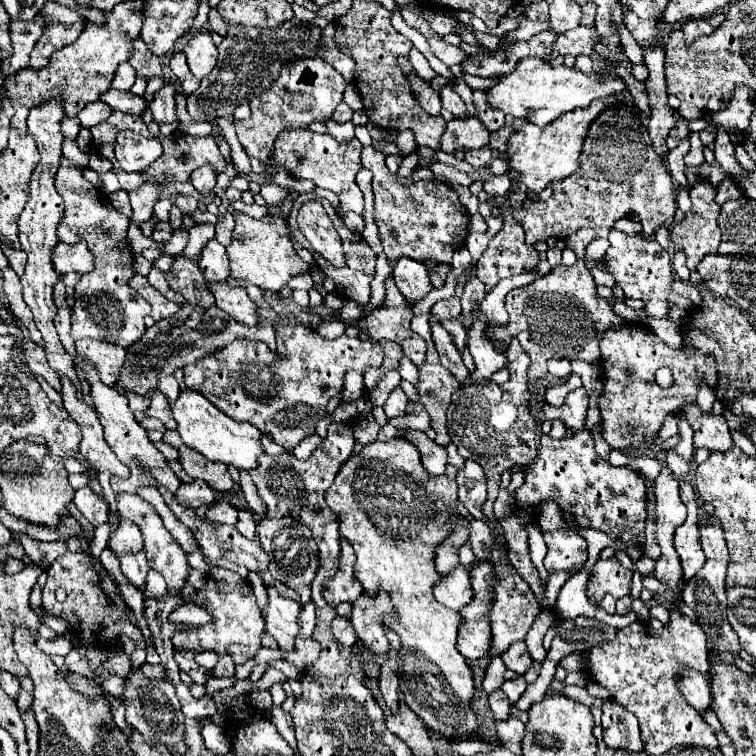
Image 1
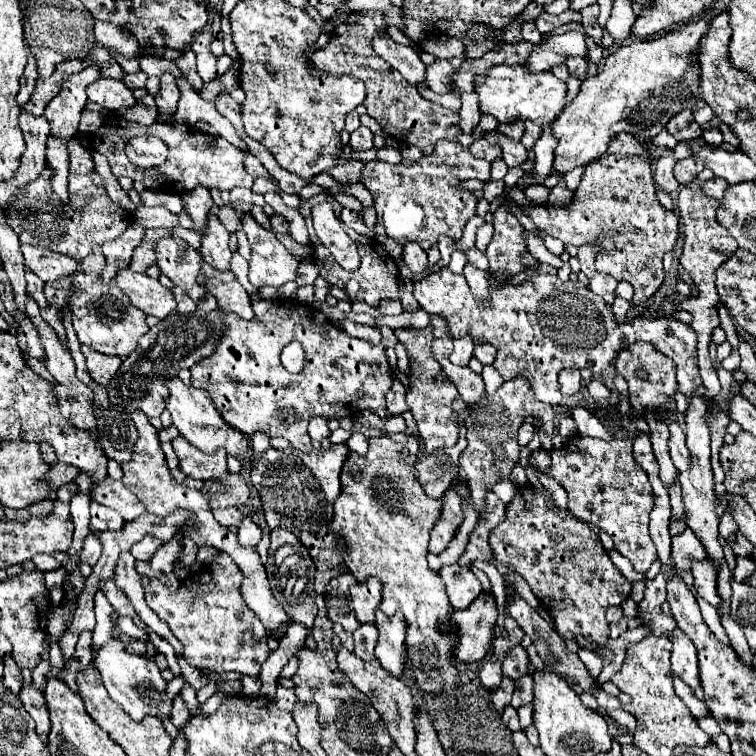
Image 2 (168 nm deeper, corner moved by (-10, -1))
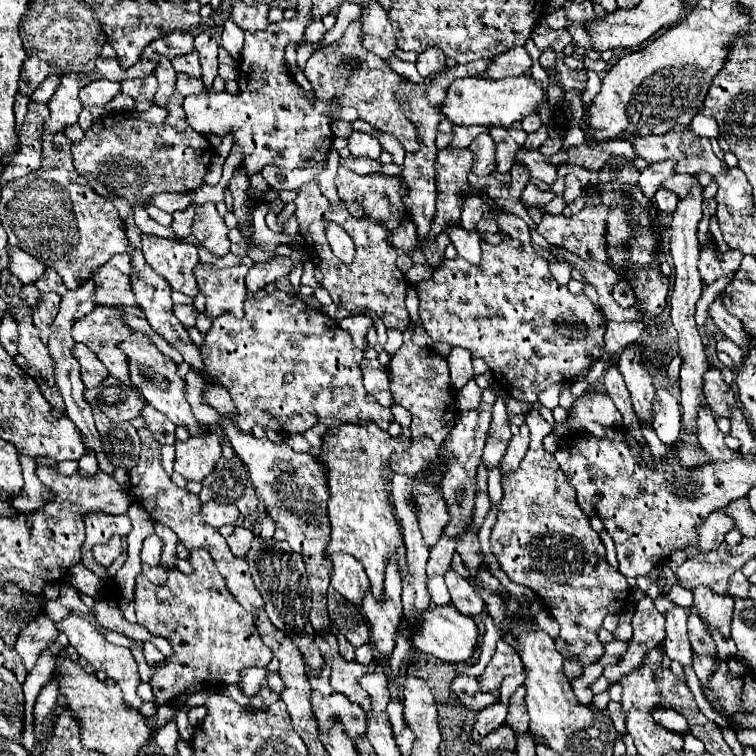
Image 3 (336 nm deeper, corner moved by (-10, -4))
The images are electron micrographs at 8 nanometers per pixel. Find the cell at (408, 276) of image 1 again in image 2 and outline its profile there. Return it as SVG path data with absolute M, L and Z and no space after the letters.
M407 242L407 246L403 246L403 262L413 272L427 272L427 254L417 242Z

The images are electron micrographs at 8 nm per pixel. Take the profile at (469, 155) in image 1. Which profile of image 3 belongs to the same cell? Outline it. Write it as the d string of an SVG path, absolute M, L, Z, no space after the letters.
M479 135L469 149L475 155L475 167L473 173L483 177L483 175L491 175L495 171L495 143L491 141L489 135Z

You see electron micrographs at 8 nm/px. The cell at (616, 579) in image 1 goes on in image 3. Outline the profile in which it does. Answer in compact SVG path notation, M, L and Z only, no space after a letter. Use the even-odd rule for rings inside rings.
M531 409L525 423L531 431L531 445L519 469L501 479L503 499L491 531L491 549L507 577L527 585L557 619L561 633L555 639L555 647L559 653L563 657L577 657L583 665L589 665L605 653L597 631L603 627L607 613L621 613L625 609L629 583L607 563L605 547L591 529L589 517L581 513L575 491L567 485L555 457L543 449L543 437L553 427L537 409ZM549 565L569 565L571 573L565 575L563 583L551 581Z

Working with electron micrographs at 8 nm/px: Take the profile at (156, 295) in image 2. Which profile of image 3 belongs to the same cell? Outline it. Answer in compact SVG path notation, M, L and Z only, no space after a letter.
M107 263L99 267L91 277L97 283L97 293L95 293L97 305L127 305L127 307L137 305L129 275L121 273L113 265Z

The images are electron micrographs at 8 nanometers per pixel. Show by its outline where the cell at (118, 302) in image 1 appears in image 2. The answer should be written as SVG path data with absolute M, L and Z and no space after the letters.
M71 138L67 146L71 160L67 206L63 206L63 202L59 202L55 194L51 194L51 170L45 168L35 182L21 186L19 194L11 198L11 206L7 206L5 210L7 224L15 230L21 244L49 248L51 252L67 254L79 262L79 270L71 276L73 294L67 296L67 306L73 314L73 326L77 330L79 342L95 348L101 354L127 358L127 354L135 350L137 340L149 330L149 326L145 322L145 314L139 308L131 306L129 298L121 294L115 284L101 284L99 274L105 266L105 256L101 252L103 242L121 236L133 216L117 206L107 196L105 188L97 188L91 182L93 160L91 154L81 146L81 142L77 138Z

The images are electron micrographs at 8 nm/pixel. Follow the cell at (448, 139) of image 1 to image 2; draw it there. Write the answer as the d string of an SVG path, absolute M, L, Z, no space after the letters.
M489 132L489 134L483 134L483 138L491 144L499 144L503 148L503 160L507 166L519 166L527 160L527 148L521 144L521 142L515 142L499 132Z

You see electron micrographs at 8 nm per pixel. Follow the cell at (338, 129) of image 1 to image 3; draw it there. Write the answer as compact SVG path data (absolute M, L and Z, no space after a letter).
M359 131L351 133L347 147L355 157L371 157L371 159L377 159L383 149L377 137L371 137L371 135L365 135Z

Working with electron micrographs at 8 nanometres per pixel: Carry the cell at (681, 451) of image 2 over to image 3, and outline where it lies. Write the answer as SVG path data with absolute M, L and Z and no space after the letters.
M659 389L653 405L653 429L659 439L671 449L681 437L681 413L679 401L669 391Z

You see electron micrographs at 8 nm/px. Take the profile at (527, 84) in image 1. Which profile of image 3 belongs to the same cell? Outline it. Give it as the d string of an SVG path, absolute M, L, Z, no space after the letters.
M465 77L455 79L447 89L441 113L455 125L501 125L509 127L513 121L523 121L527 115L539 111L539 103L545 99L541 81L533 77L513 77L513 79L483 79Z

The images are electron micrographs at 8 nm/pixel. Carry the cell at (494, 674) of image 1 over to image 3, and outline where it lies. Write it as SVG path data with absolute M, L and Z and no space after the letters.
M497 701L493 705L487 705L487 709L481 709L479 715L477 715L477 719L475 719L475 725L473 725L473 739L479 741L485 735L489 735L491 731L495 731L497 727L501 727L505 723L507 707L509 705Z

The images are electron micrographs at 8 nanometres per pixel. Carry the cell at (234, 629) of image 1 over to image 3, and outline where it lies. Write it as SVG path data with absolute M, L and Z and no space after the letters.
M193 549L191 565L191 575L171 569L165 585L153 585L143 575L139 575L135 583L133 603L137 623L147 627L153 635L169 639L175 651L175 657L165 659L163 667L155 669L151 677L157 707L175 701L179 693L195 693L237 683L243 677L243 669L255 665L267 667L273 657L271 649L263 645L253 617L245 613L235 597L231 597L209 551Z

